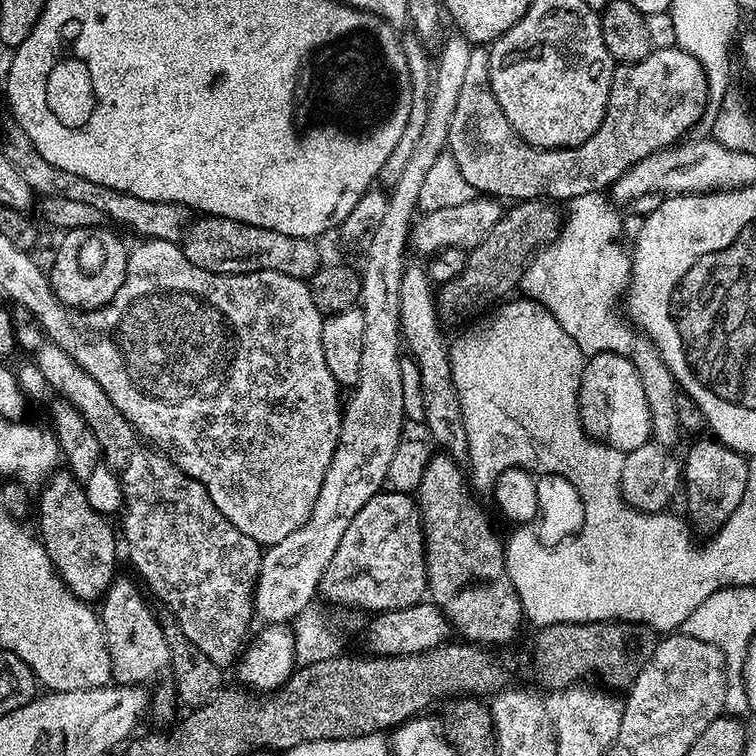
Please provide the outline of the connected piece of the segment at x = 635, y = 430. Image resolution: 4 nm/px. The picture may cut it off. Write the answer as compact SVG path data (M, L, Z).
M603 352L585 359L578 386L578 414L589 436L622 453L633 452L638 446L649 443L652 434L650 406L646 406L642 378L638 378L631 356Z

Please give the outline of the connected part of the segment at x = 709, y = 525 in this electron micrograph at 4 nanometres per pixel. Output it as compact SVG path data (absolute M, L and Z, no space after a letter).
M706 436L690 448L682 466L682 482L686 490L687 519L695 533L713 535L729 520L734 510L741 505L749 478L748 460L743 453Z

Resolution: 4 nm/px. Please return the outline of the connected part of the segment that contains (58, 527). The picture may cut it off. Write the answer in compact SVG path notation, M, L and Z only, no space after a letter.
M57 470L44 481L38 492L38 512L40 508L40 532L42 541L52 565L62 578L62 582L80 600L96 602L108 591L112 581L118 575L116 569L116 540L118 544L118 532L112 529L113 522L107 515L99 513L90 506L87 494L84 493L85 485L77 480L68 470Z

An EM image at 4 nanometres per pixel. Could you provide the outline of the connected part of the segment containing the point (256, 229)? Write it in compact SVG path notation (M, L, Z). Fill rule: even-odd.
M201 215L193 219L184 231L182 247L186 258L202 270L222 274L242 274L258 270L278 270L294 278L307 281L320 268L322 257L307 236L291 236L262 226L250 226L221 216Z

